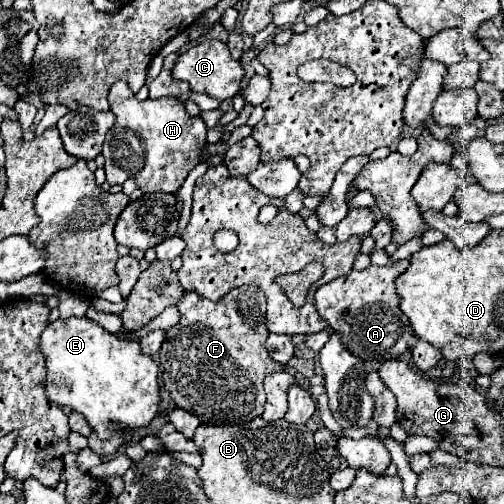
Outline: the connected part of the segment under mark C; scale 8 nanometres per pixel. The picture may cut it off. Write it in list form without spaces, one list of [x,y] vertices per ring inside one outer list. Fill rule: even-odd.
[[[206,40],[206,42],[200,42],[196,46],[190,46],[188,50],[184,50],[178,56],[178,60],[172,68],[172,76],[176,80],[188,82],[194,92],[202,92],[202,94],[208,94],[208,96],[218,98],[218,100],[232,100],[240,92],[240,82],[244,78],[244,68],[238,60],[234,60],[230,56],[230,50],[224,42]]]

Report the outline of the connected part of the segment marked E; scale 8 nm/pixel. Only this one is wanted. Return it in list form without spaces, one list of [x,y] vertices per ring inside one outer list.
[[[82,316],[52,322],[40,338],[40,348],[48,362],[46,396],[58,406],[80,410],[100,440],[112,438],[116,430],[144,428],[158,414],[158,366],[142,354],[138,342],[120,340]]]

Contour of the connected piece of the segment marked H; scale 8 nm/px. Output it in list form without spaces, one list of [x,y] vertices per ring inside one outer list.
[[[116,82],[110,88],[108,102],[110,102],[110,110],[116,116],[116,124],[112,126],[112,130],[108,130],[104,150],[102,150],[102,156],[106,158],[106,164],[104,164],[106,182],[110,186],[114,186],[114,184],[124,184],[128,178],[132,178],[142,192],[162,192],[164,190],[166,194],[176,194],[180,190],[180,186],[184,184],[188,172],[196,164],[202,162],[200,154],[202,154],[202,148],[206,146],[204,120],[200,116],[190,116],[186,112],[184,102],[180,102],[178,98],[158,98],[158,100],[148,98],[144,102],[138,102],[126,82]]]

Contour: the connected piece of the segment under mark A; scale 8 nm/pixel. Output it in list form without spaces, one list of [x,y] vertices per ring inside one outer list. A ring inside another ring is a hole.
[[[400,260],[392,266],[370,266],[362,272],[348,272],[344,278],[336,278],[316,290],[316,310],[318,314],[328,322],[328,326],[342,336],[342,344],[346,350],[350,350],[354,356],[368,360],[368,362],[384,362],[384,360],[396,360],[400,358],[408,348],[410,340],[414,336],[408,318],[400,312],[400,296],[396,294],[394,280],[408,268],[408,260]]]

